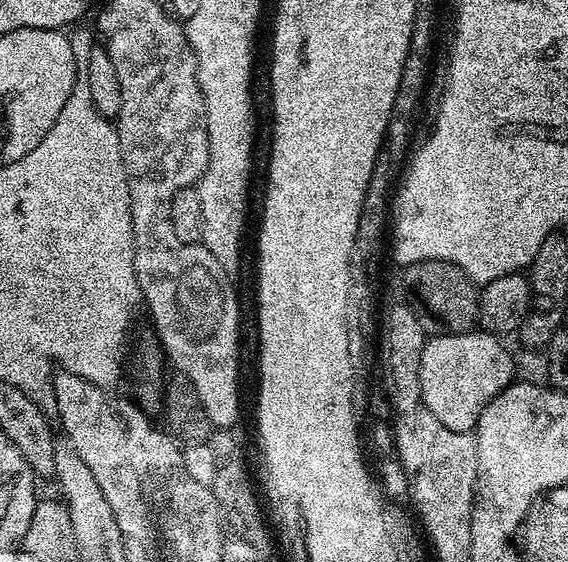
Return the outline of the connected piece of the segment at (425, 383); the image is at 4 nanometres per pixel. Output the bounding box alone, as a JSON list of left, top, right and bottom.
[419,329,516,432]

